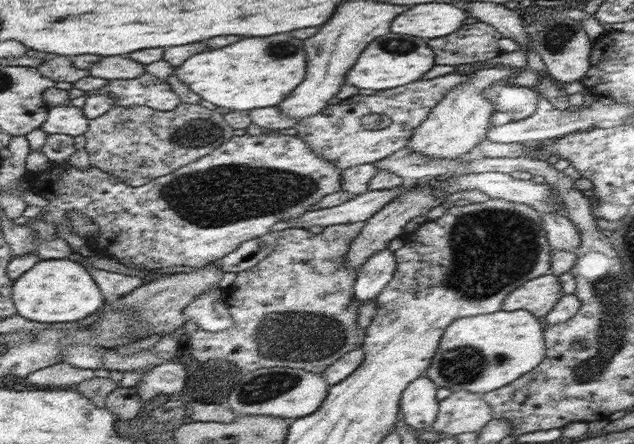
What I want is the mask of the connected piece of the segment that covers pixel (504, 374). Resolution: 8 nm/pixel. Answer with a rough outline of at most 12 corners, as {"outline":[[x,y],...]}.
{"outline":[[528,310],[454,320],[425,376],[498,390],[545,358]]}

